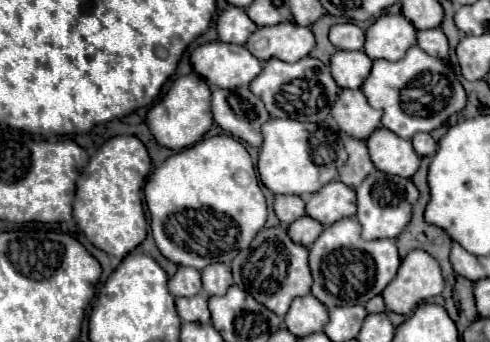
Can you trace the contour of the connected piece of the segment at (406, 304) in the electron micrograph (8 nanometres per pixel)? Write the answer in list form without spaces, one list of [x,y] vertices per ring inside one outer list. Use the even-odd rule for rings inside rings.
[[[412,250],[402,260],[398,276],[382,292],[382,298],[386,310],[406,316],[418,302],[438,296],[442,290],[444,280],[438,262],[424,250]]]

